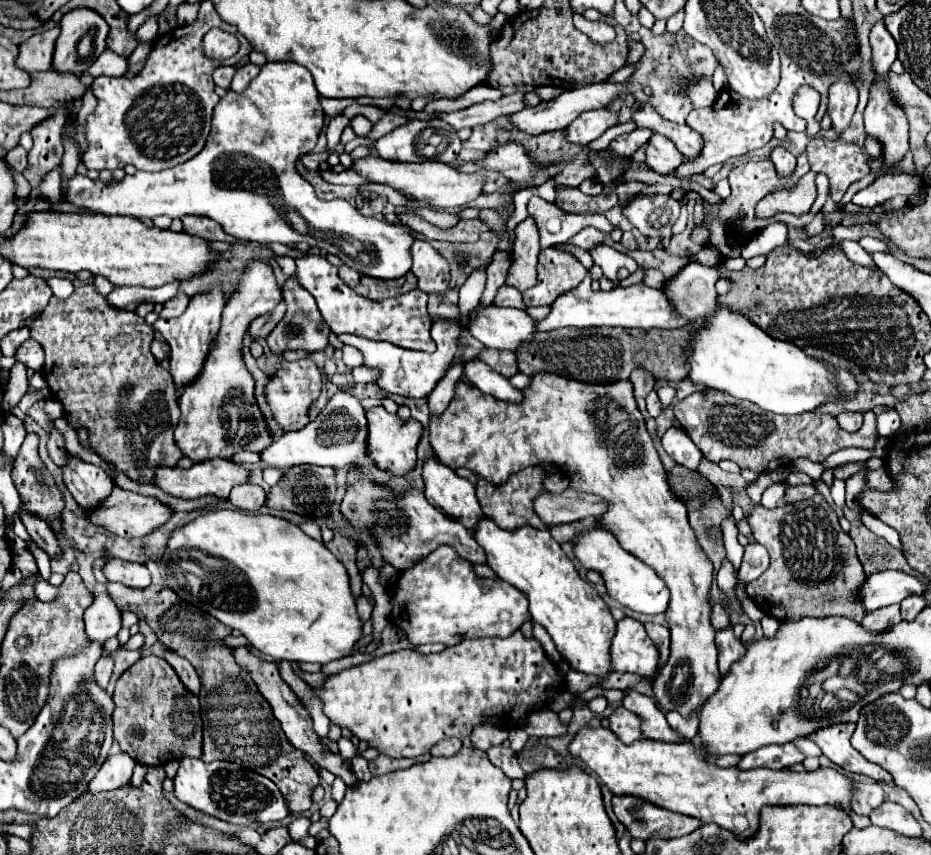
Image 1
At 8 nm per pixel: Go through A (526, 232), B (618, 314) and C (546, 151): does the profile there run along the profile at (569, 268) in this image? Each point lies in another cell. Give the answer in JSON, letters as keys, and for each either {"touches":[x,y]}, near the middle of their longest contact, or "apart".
{"A":{"touches":[536,273]},"B":{"touches":[570,289]},"C":"apart"}

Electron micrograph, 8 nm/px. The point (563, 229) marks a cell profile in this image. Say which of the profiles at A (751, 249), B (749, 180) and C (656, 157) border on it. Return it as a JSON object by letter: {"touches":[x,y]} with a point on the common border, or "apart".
{"A":"apart","B":"apart","C":"apart"}

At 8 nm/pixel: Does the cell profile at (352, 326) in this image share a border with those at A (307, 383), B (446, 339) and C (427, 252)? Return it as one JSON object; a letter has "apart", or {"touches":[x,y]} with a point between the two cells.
{"A":"apart","B":{"touches":[395,344]},"C":{"touches":[422,290]}}

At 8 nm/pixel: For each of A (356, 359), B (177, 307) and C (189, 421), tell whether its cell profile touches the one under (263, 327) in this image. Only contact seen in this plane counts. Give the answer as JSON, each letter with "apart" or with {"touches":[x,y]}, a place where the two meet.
{"A":"apart","B":"apart","C":{"touches":[265,313]}}

